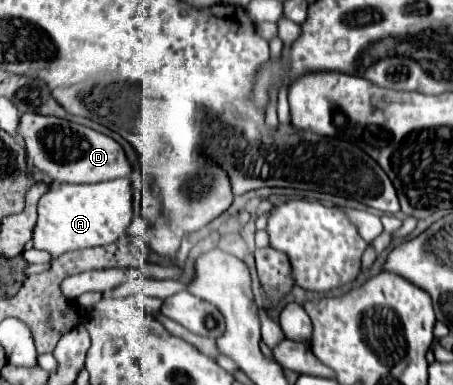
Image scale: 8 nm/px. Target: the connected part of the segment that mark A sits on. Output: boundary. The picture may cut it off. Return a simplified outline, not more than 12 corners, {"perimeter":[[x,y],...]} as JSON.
{"perimeter":[[132,180],[62,184],[38,202],[34,248],[106,246],[134,220]]}

